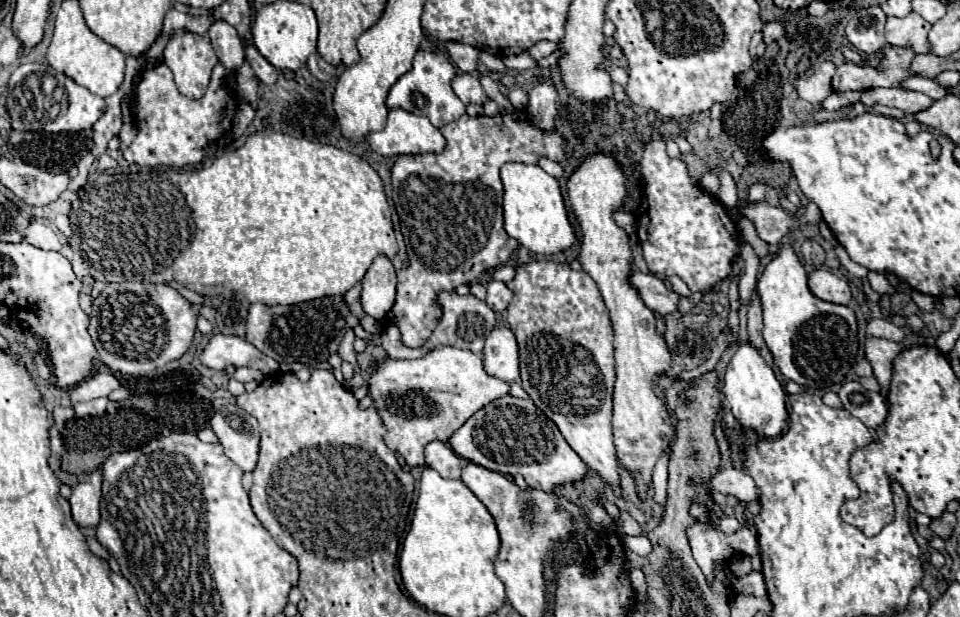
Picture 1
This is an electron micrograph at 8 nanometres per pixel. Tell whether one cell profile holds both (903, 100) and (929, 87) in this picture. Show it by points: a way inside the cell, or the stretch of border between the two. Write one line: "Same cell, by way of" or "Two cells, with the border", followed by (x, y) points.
Two cells, with the border (903, 88), (903, 90), (912, 90), (923, 93), (924, 95), (930, 97), (930, 99), (932, 99), (933, 102)

